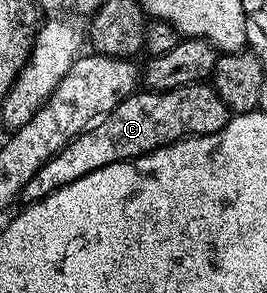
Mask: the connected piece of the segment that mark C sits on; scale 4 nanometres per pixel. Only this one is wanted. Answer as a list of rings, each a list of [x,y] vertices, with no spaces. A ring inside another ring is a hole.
[[[206,82],[185,85],[168,91],[140,90],[138,93],[130,95],[125,101],[121,101],[121,105],[113,108],[94,127],[88,127],[71,142],[66,143],[52,159],[45,161],[45,165],[41,165],[41,169],[37,169],[37,173],[33,173],[29,185],[25,185],[25,189],[21,189],[19,199],[24,204],[36,203],[49,197],[49,193],[85,177],[85,173],[93,173],[93,169],[101,169],[105,165],[120,163],[126,159],[136,159],[139,155],[147,155],[151,151],[167,147],[170,143],[176,143],[179,139],[193,135],[217,133],[221,129],[225,129],[228,118],[229,112],[225,101],[221,101],[214,86],[208,85]]]

